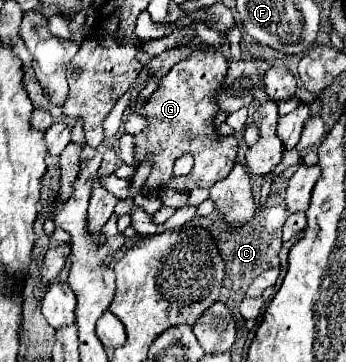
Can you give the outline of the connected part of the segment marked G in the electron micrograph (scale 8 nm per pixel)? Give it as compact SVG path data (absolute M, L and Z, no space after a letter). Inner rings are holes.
M193 50L187 60L177 62L167 76L161 78L161 86L151 98L145 100L139 114L149 120L149 126L133 136L135 144L135 160L153 160L151 174L145 182L149 190L173 188L173 190L193 190L193 188L211 188L215 182L229 176L231 168L237 162L237 138L221 136L217 126L213 124L219 104L217 90L221 88L227 72L227 58L221 52L201 52ZM191 154L195 158L195 166L191 174L177 178L173 174L173 164L179 156Z

